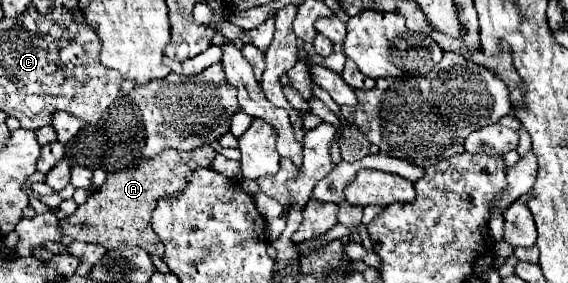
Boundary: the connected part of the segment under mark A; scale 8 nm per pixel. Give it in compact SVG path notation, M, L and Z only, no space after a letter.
M212 146L196 148L190 152L176 152L176 150L164 150L160 152L160 158L148 158L142 160L138 166L132 166L132 162L124 164L120 172L108 174L106 182L90 194L90 198L78 206L72 218L62 220L62 232L82 242L92 244L104 244L110 248L134 248L140 246L148 254L164 254L164 244L160 244L160 238L154 234L150 224L150 212L156 206L156 200L166 194L178 194L184 190L190 174L198 166L210 166L216 152Z

